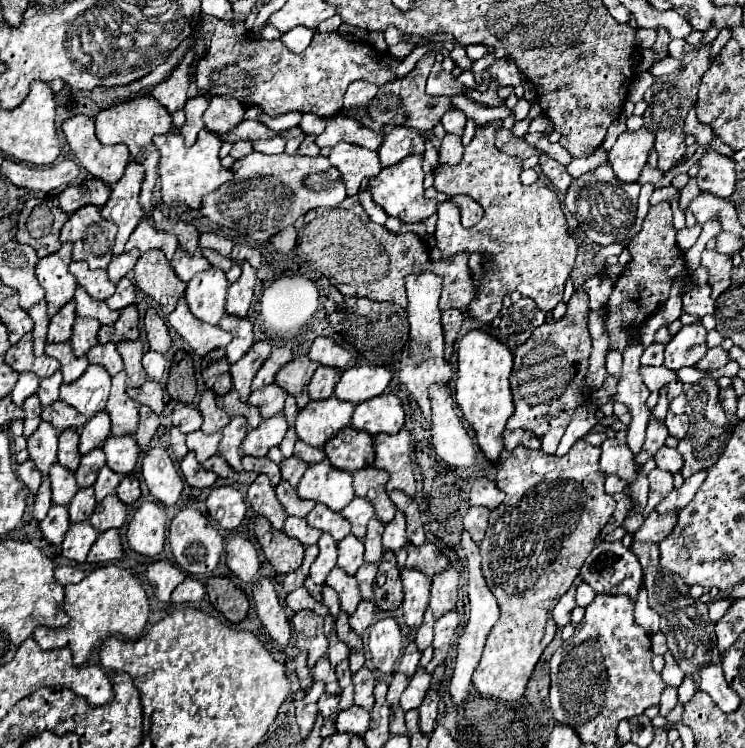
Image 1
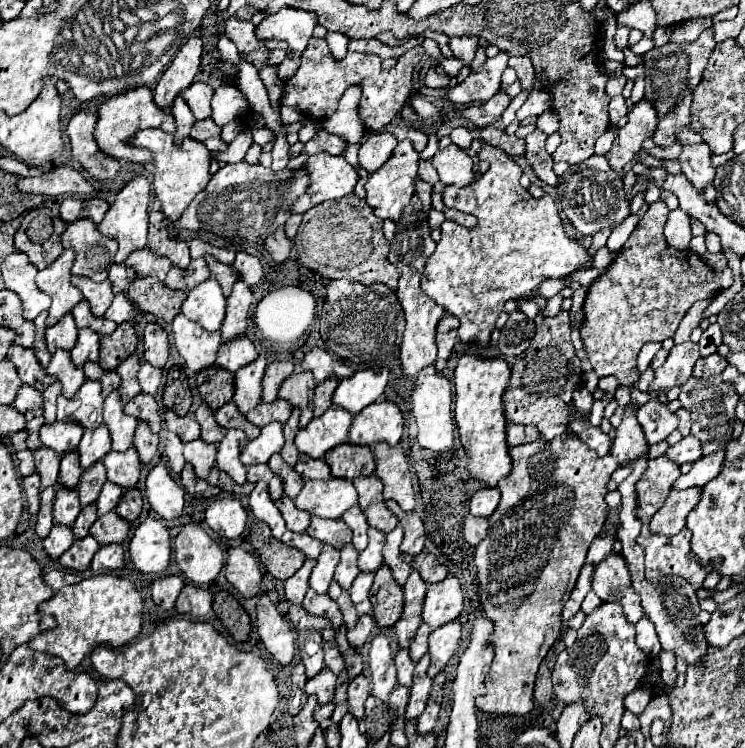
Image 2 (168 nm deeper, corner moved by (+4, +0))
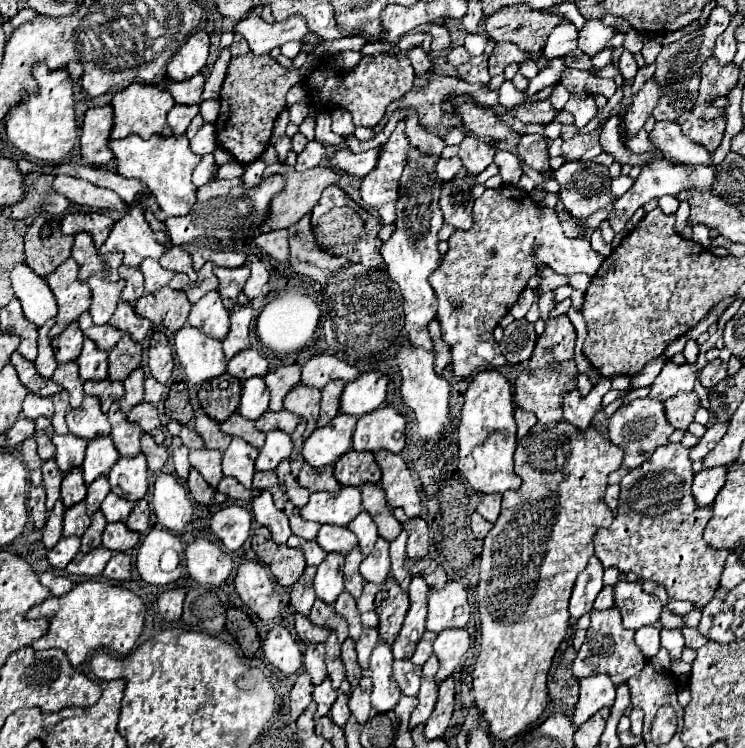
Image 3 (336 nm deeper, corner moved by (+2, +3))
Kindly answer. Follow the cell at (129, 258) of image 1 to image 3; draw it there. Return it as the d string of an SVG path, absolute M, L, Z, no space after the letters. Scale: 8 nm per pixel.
M120 266L118 268L118 274L120 278L126 282L120 298L124 302L130 302L134 304L134 300L138 300L142 294L144 294L144 276L138 268L130 268L130 266Z

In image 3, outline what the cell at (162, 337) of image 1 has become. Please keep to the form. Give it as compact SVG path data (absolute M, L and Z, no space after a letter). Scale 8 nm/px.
M156 330L152 334L150 340L150 348L148 348L148 358L150 358L150 374L158 380L158 382L166 382L172 374L172 350L168 344L168 338L164 332Z

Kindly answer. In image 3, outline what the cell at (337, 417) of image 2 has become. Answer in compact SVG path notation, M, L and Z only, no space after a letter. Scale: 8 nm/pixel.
M338 414L324 428L316 428L310 438L304 440L302 456L314 468L334 464L352 446L352 434L356 426L356 416Z

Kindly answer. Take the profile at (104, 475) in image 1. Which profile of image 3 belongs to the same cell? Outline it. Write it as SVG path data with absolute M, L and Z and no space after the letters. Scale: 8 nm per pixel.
M110 492L110 494L104 498L100 510L104 512L104 516L106 516L108 522L126 522L128 514L132 512L132 506L134 506L132 502L128 502L128 500L124 500L122 496L116 496L114 492Z

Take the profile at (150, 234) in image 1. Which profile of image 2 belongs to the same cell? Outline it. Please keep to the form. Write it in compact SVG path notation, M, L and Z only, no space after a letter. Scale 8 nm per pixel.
M148 249L146 251L134 251L134 255L130 255L124 263L126 267L134 267L138 277L156 277L160 281L166 279L166 273L170 271L172 263L168 259L158 259L156 255L152 255Z

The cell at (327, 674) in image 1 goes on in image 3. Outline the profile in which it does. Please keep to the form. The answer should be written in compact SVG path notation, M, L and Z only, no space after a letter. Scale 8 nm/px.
M326 678L322 684L314 686L312 696L314 696L316 704L318 704L318 710L316 710L316 720L318 720L318 718L322 718L322 716L326 716L326 714L330 712L332 704L334 704L334 700L336 700L336 690L332 688L330 680Z

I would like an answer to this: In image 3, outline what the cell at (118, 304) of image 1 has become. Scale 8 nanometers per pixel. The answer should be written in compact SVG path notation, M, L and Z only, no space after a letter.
M122 300L116 306L116 312L112 314L110 324L116 326L116 328L120 328L122 332L130 334L132 340L136 340L136 342L142 342L144 336L146 336L146 332L150 330L150 322L144 320L142 316L138 316L134 312L134 308L128 302L122 302Z

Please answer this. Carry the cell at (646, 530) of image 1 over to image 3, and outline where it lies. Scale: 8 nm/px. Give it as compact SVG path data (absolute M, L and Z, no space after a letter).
M718 466L718 468L696 472L692 482L692 494L696 504L700 504L700 508L712 504L712 500L716 498L716 492L724 486L724 482L726 482L726 468Z

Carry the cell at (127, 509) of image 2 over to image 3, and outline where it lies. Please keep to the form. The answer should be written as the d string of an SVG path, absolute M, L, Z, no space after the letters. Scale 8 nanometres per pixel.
M138 500L134 504L134 510L130 512L126 526L134 532L146 532L148 530L148 520L150 520L150 510L148 510L148 502L146 500Z

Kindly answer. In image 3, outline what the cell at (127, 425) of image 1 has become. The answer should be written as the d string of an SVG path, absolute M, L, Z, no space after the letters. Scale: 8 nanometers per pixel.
M112 404L112 408L108 410L108 420L112 426L112 440L116 450L120 452L120 456L136 456L140 452L140 428L136 428L136 424L128 422L126 414L120 412L118 404Z

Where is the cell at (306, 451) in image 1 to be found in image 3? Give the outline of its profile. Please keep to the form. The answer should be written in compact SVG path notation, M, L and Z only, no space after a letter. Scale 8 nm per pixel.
M304 462L300 476L298 476L298 484L316 492L316 490L328 490L328 492L336 492L340 488L338 480L332 474L332 466L328 468L312 468L308 462Z

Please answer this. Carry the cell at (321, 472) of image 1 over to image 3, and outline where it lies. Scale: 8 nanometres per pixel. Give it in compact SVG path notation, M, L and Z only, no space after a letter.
M340 486L338 492L312 492L300 516L318 524L346 526L362 512L362 492L358 486Z

